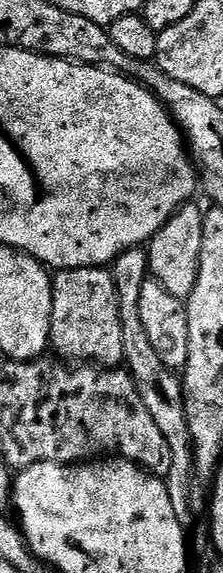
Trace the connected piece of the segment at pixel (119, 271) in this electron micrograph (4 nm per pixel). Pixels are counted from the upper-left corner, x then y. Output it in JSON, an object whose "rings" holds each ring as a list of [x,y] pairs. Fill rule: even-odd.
{"rings":[[[144,248],[128,249],[120,253],[112,262],[111,272],[115,279],[117,298],[119,299],[119,319],[123,323],[123,365],[135,379],[135,387],[139,387],[139,395],[143,395],[143,403],[147,411],[159,426],[163,439],[167,439],[167,447],[171,447],[171,471],[163,478],[167,487],[167,495],[171,495],[171,507],[181,522],[188,522],[193,513],[193,440],[187,427],[187,411],[185,410],[185,386],[182,378],[172,369],[168,369],[159,359],[154,345],[148,339],[143,327],[139,311],[139,294],[143,291],[143,283],[149,277],[149,254]]]}

